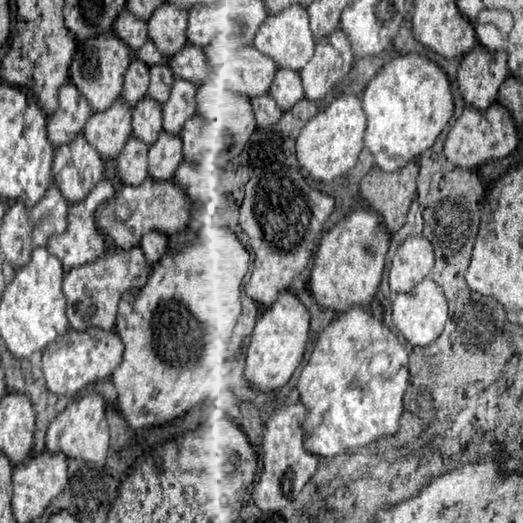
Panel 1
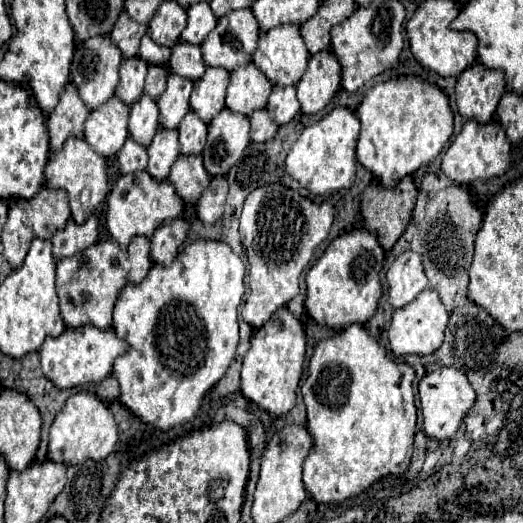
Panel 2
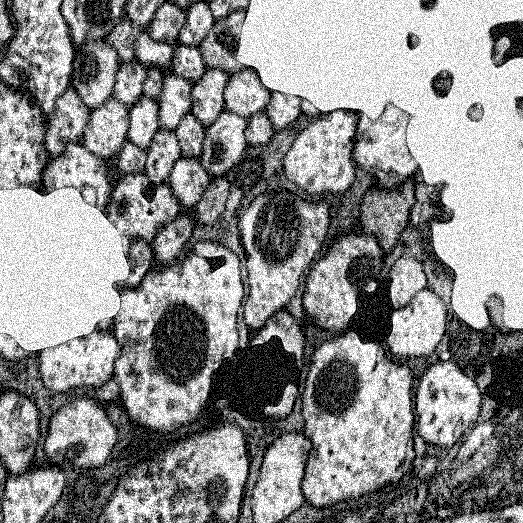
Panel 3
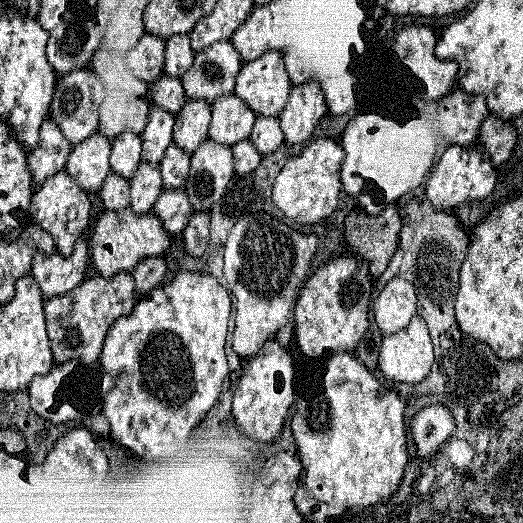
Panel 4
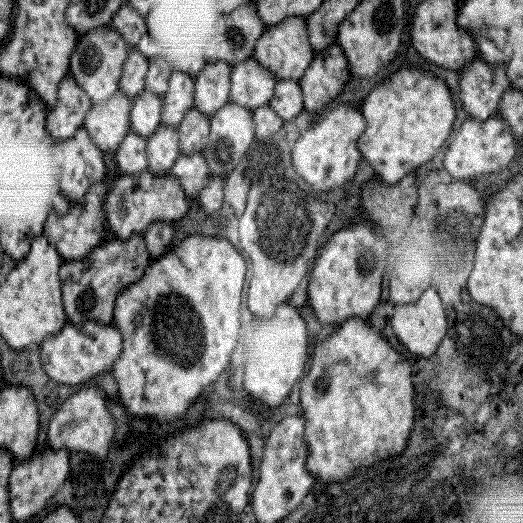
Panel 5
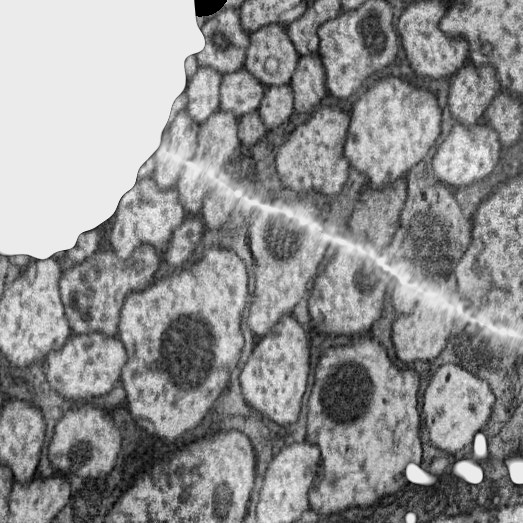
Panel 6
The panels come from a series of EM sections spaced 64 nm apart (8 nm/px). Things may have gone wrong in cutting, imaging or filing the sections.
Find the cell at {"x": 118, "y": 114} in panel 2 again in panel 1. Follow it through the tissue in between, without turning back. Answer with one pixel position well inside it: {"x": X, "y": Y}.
{"x": 109, "y": 130}

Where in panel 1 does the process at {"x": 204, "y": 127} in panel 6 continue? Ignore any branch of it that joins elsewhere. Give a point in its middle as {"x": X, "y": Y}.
{"x": 230, "y": 125}

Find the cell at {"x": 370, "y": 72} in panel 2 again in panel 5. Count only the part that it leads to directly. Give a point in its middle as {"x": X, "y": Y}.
{"x": 371, "y": 38}

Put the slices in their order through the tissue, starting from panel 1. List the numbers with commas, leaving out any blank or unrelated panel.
1, 5, 4, 2, 3, 6

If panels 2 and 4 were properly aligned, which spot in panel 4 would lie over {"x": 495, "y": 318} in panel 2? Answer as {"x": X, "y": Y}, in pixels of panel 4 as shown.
{"x": 483, "y": 344}

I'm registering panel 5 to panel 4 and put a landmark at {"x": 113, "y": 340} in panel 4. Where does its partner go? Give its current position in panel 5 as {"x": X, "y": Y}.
{"x": 126, "y": 303}

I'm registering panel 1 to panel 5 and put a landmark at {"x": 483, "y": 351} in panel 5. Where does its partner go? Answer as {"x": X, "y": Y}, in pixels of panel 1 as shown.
{"x": 482, "y": 342}

